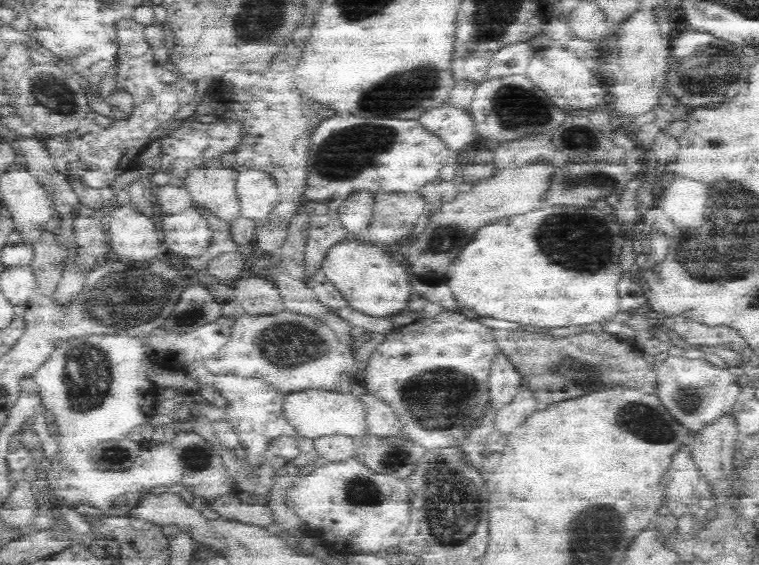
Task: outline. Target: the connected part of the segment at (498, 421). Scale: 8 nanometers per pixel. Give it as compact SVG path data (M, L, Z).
M521 384L520 392L516 394L514 400L505 408L500 408L494 418L495 430L508 436L514 428L518 428L520 424L524 424L524 420L536 412L535 394L525 388L525 384Z

